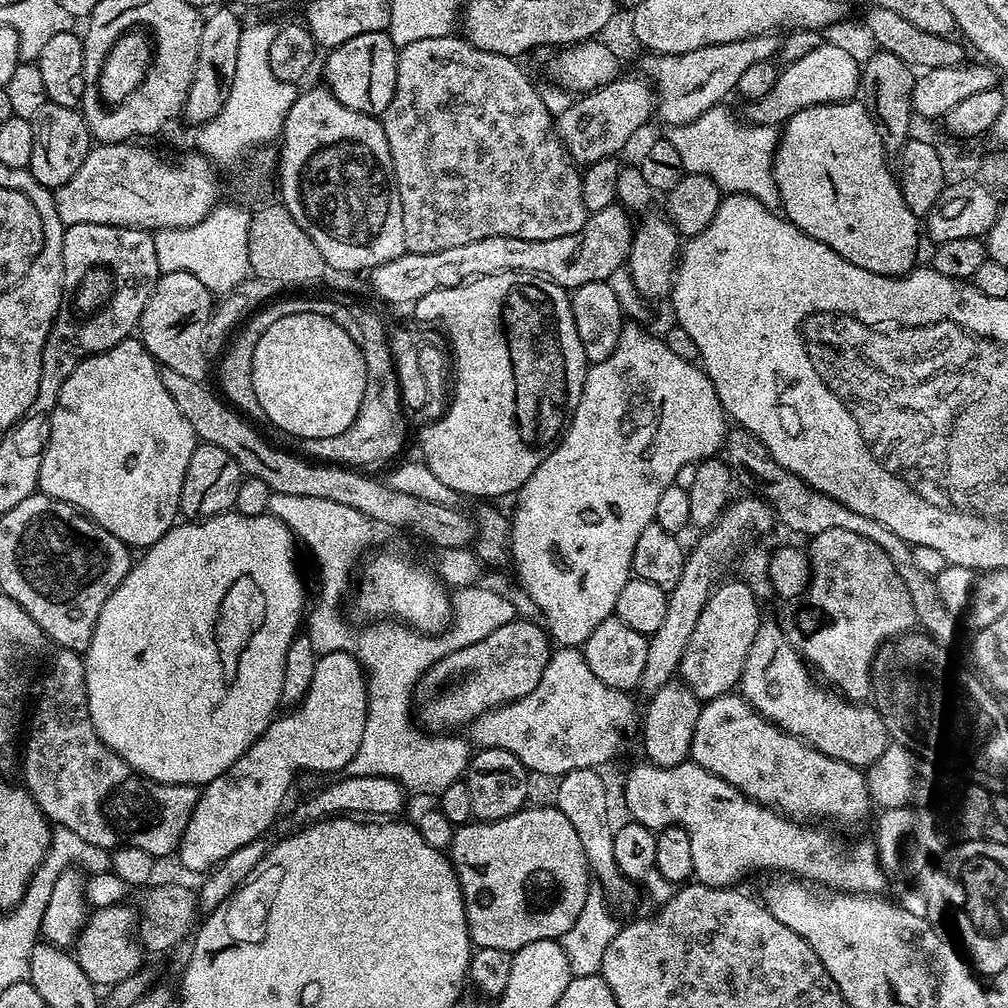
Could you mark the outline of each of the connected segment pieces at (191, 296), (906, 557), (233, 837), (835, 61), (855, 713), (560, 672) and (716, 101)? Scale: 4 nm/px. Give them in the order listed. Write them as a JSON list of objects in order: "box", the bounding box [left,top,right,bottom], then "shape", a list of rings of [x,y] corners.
[{"box":[138,273,214,381],"shape":[[[163,273],[146,302],[146,310],[142,310],[138,339],[146,346],[157,365],[174,370],[183,377],[203,381],[210,365],[209,356],[204,352],[203,338],[213,307],[214,293],[202,286],[194,274]]]},{"box":[722,426,957,645],"shape":[[[736,426],[725,435],[722,449],[723,459],[732,470],[732,475],[737,481],[745,484],[745,489],[751,490],[760,499],[768,503],[775,519],[780,520],[792,532],[800,536],[811,538],[822,534],[822,530],[850,530],[850,534],[862,534],[862,538],[870,538],[894,562],[894,570],[898,570],[898,578],[906,585],[906,591],[910,594],[910,602],[914,606],[916,624],[927,632],[933,640],[939,644],[951,645],[951,640],[956,636],[957,617],[946,610],[944,603],[938,598],[936,583],[933,577],[922,574],[918,566],[914,566],[912,557],[912,545],[907,544],[894,530],[886,530],[880,522],[874,522],[874,518],[866,518],[866,514],[858,514],[858,510],[850,510],[850,506],[842,506],[834,498],[822,494],[818,490],[810,488],[802,478],[790,474],[762,446],[762,442],[754,434],[744,431]]]},{"box":[178,652,368,873],"shape":[[[348,652],[323,653],[317,659],[314,682],[310,682],[310,690],[303,702],[285,712],[288,713],[284,717],[281,715],[273,719],[271,726],[256,739],[254,746],[250,746],[250,750],[246,750],[246,754],[238,758],[230,770],[226,770],[226,774],[218,774],[218,778],[203,785],[194,806],[194,814],[190,814],[190,822],[186,822],[184,838],[178,849],[178,857],[190,871],[207,873],[223,864],[230,854],[234,854],[234,850],[261,839],[264,831],[275,822],[296,772],[343,773],[347,769],[354,754],[358,754],[358,746],[362,746],[362,730],[366,730],[368,690],[364,669]]]},{"box":[742,42,862,126],"shape":[[[821,42],[817,48],[810,50],[810,54],[785,63],[783,67],[776,73],[773,88],[762,99],[743,105],[745,108],[742,116],[747,123],[780,126],[798,110],[851,100],[857,95],[860,86],[862,64],[852,58],[846,50],[827,42]]]},{"box":[738,619,890,770],"shape":[[[765,619],[754,634],[740,674],[738,692],[755,712],[765,716],[782,731],[797,736],[799,740],[830,758],[853,764],[861,770],[867,769],[890,743],[882,718],[875,707],[867,703],[853,703],[843,695],[833,694],[827,687],[816,689],[808,672],[810,673],[809,665],[790,646],[779,623],[775,619]]]},{"box":[466,647,638,778],"shape":[[[557,647],[553,651],[552,657],[548,659],[546,670],[542,670],[542,678],[538,682],[538,686],[534,686],[534,690],[530,694],[526,694],[522,698],[518,698],[514,702],[504,704],[500,708],[492,708],[488,712],[482,713],[480,717],[473,720],[471,724],[467,725],[466,736],[469,741],[477,749],[484,748],[501,748],[508,750],[510,754],[514,754],[515,758],[522,766],[528,768],[529,773],[540,776],[552,776],[551,778],[559,778],[565,776],[570,770],[578,770],[579,768],[595,768],[599,769],[600,764],[604,764],[607,760],[612,760],[620,752],[620,747],[627,742],[628,736],[637,735],[638,732],[638,708],[636,712],[636,704],[632,701],[633,697],[627,692],[618,690],[614,686],[606,686],[606,682],[600,681],[594,674],[594,670],[590,670],[590,666],[586,666],[586,658],[580,648],[561,648]]]},{"box":[640,34,778,125],"shape":[[[772,34],[747,36],[738,42],[725,44],[707,44],[698,50],[690,50],[677,56],[645,55],[640,68],[650,81],[655,99],[658,101],[658,116],[665,120],[665,125],[692,122],[706,110],[725,103],[728,95],[733,95],[738,78],[754,62],[772,60],[778,52],[778,40]]]}]

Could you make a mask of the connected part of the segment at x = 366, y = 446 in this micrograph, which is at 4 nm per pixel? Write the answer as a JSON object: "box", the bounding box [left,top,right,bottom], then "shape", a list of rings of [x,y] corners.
{"box":[302,356,404,468],"shape":[[[363,356],[366,365],[366,389],[359,406],[358,418],[340,434],[327,438],[306,439],[302,442],[303,453],[315,461],[325,464],[339,464],[354,468],[368,468],[394,457],[402,446],[404,430],[402,428],[402,401],[400,383],[394,382],[394,394],[386,394],[382,376],[372,376],[372,356]]]}

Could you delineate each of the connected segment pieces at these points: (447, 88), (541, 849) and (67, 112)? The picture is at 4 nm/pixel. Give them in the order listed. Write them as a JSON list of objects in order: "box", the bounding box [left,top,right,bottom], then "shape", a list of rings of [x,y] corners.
[{"box":[382,34,590,254],"shape":[[[456,34],[447,36],[438,36],[432,38],[419,39],[418,42],[412,42],[410,45],[401,47],[396,53],[396,85],[394,86],[394,96],[390,98],[390,106],[386,106],[382,123],[384,133],[386,134],[386,142],[390,146],[390,158],[392,159],[392,173],[396,179],[396,189],[398,190],[398,198],[402,202],[402,230],[404,231],[404,246],[409,252],[417,252],[418,254],[430,254],[434,250],[450,250],[450,246],[462,246],[466,242],[478,242],[478,238],[486,238],[487,236],[517,236],[523,240],[545,240],[551,236],[565,236],[566,234],[574,234],[574,230],[582,230],[584,223],[588,221],[590,215],[587,208],[582,202],[582,172],[574,163],[571,156],[564,149],[564,143],[560,141],[554,127],[553,113],[549,112],[546,102],[544,101],[541,89],[536,89],[532,85],[532,80],[519,68],[517,61],[511,56],[503,56],[502,54],[494,54],[490,50],[478,50],[478,46],[474,46],[469,40],[461,38]]]},{"box":[450,806,590,953],"shape":[[[524,806],[513,816],[501,820],[477,823],[473,832],[468,826],[455,829],[455,847],[451,849],[450,856],[464,895],[468,937],[476,948],[491,946],[497,950],[516,953],[532,942],[559,941],[570,930],[586,903],[590,873],[582,842],[578,839],[574,826],[570,826],[566,814],[554,806],[532,807]]]},{"box":[27,103,94,190],"shape":[[[47,103],[38,110],[32,119],[34,130],[34,150],[30,153],[27,171],[43,188],[55,190],[70,182],[74,174],[78,174],[78,166],[86,162],[88,151],[94,146],[94,137],[88,131],[88,123],[84,120],[84,113],[80,108],[67,108],[54,103]]]}]

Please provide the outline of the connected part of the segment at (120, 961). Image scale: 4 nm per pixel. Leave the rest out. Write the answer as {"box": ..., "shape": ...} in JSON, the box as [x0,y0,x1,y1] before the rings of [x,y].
{"box":[74,903,145,986],"shape":[[[118,903],[95,909],[85,919],[84,927],[76,938],[74,955],[78,966],[86,970],[86,978],[90,978],[97,986],[117,984],[141,971],[140,963],[143,962],[145,953],[133,932],[134,916],[132,920],[131,914],[124,907],[123,903]]]}

